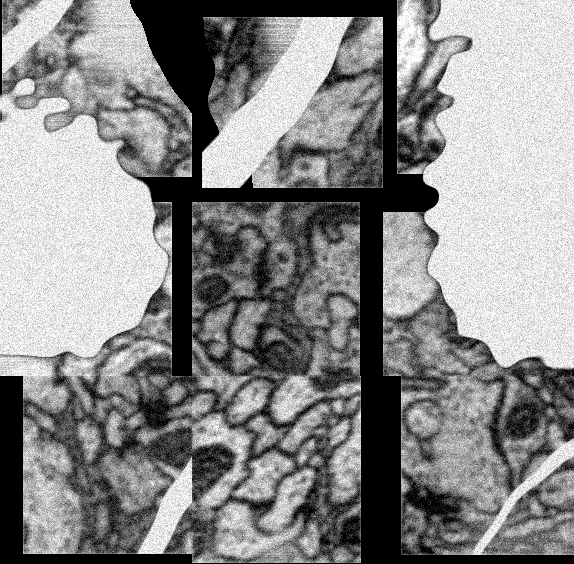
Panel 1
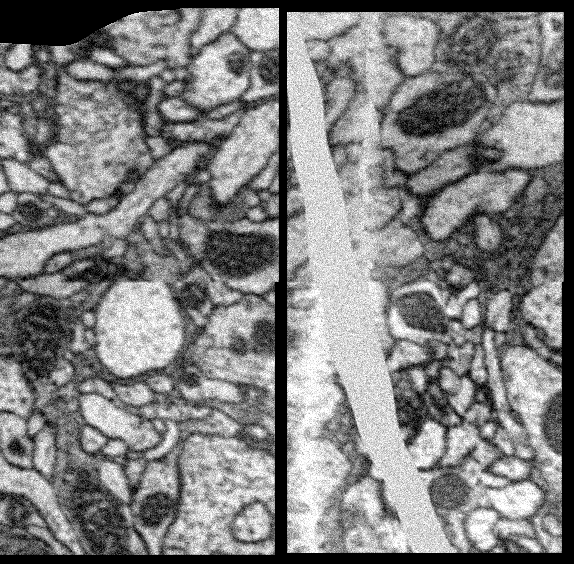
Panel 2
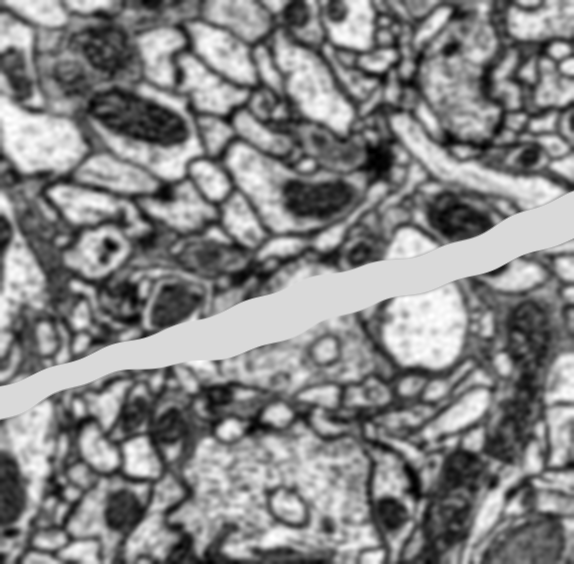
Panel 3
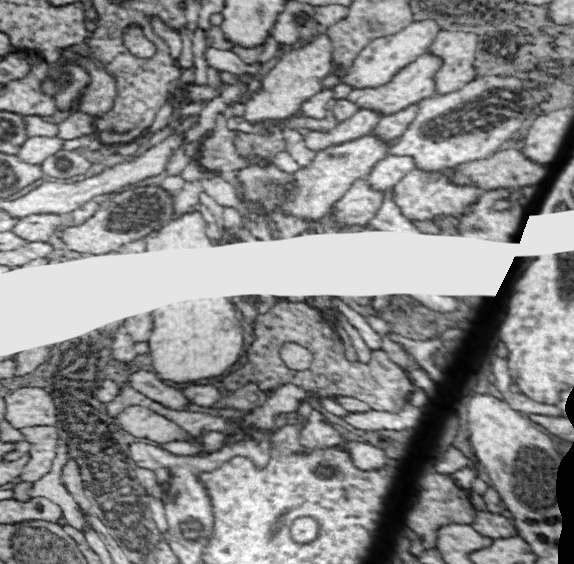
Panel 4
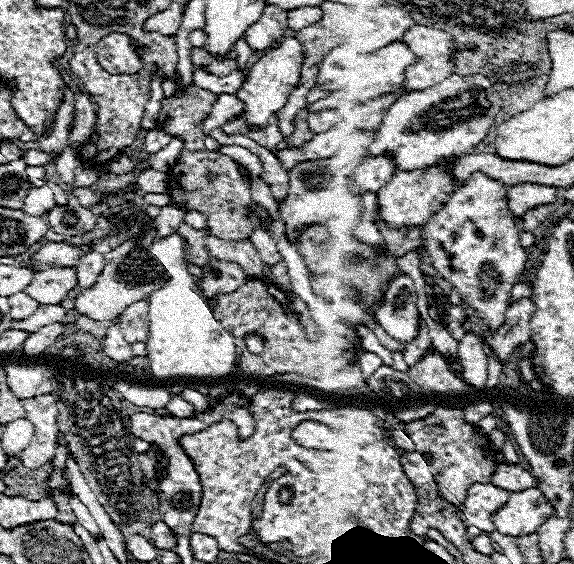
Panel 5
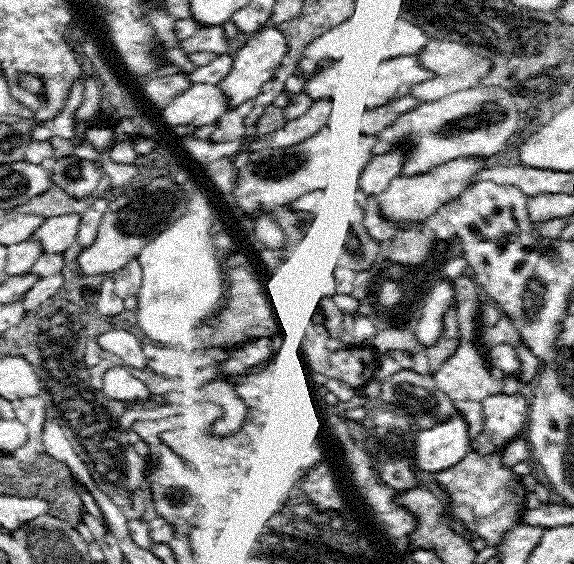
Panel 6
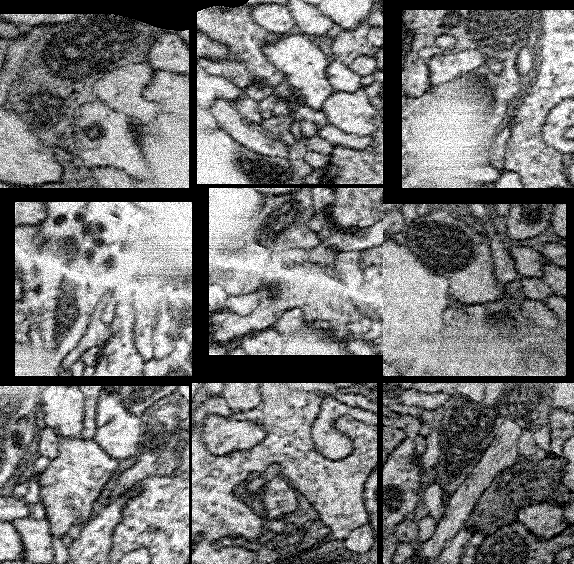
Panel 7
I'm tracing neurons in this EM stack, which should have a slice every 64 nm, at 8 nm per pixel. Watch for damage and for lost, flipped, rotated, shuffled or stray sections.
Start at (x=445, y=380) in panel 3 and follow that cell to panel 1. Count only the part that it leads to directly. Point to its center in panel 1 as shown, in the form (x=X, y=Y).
(x=567, y=533)

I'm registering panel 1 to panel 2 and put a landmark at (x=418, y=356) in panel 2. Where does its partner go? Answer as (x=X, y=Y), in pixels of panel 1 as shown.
(x=170, y=404)

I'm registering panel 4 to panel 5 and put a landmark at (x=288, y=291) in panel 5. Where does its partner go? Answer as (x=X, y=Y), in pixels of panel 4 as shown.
(x=325, y=317)

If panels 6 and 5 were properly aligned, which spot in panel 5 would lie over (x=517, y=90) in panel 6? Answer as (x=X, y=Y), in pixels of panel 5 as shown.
(x=501, y=77)

